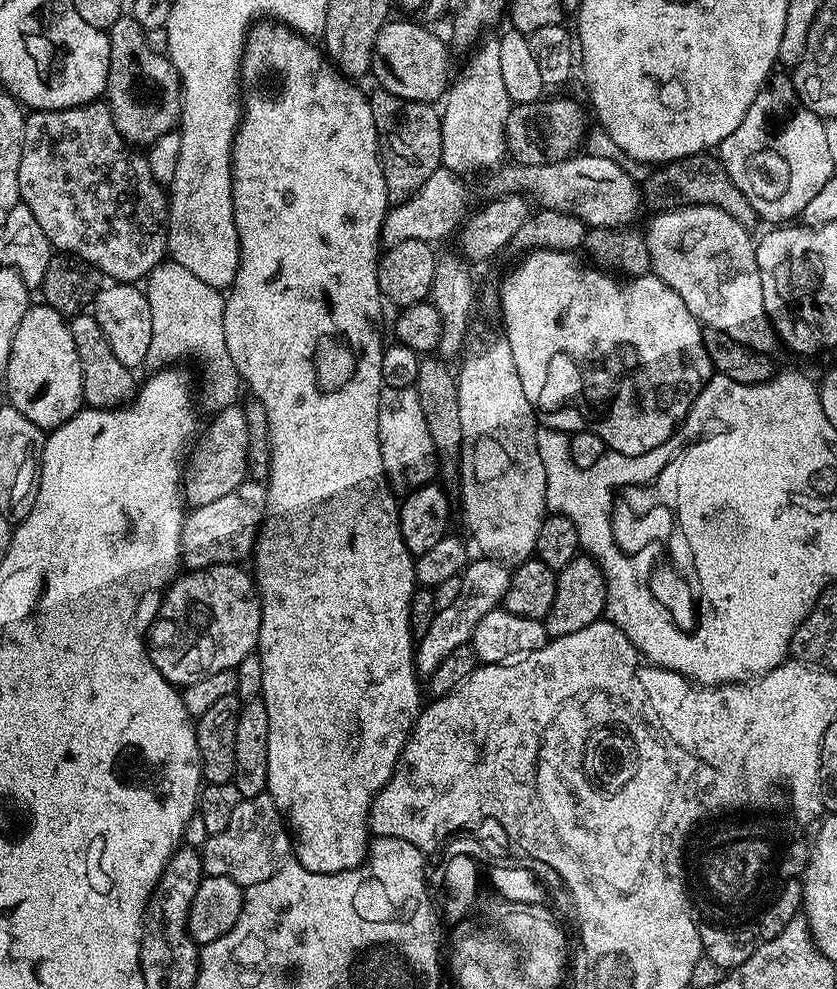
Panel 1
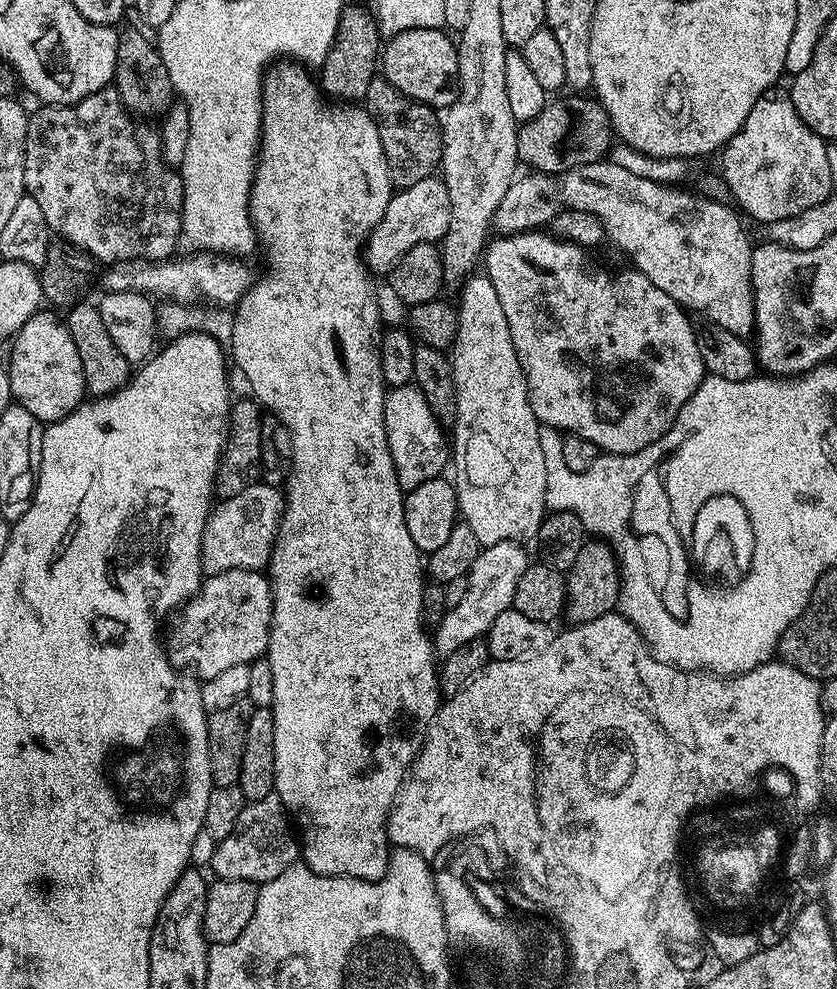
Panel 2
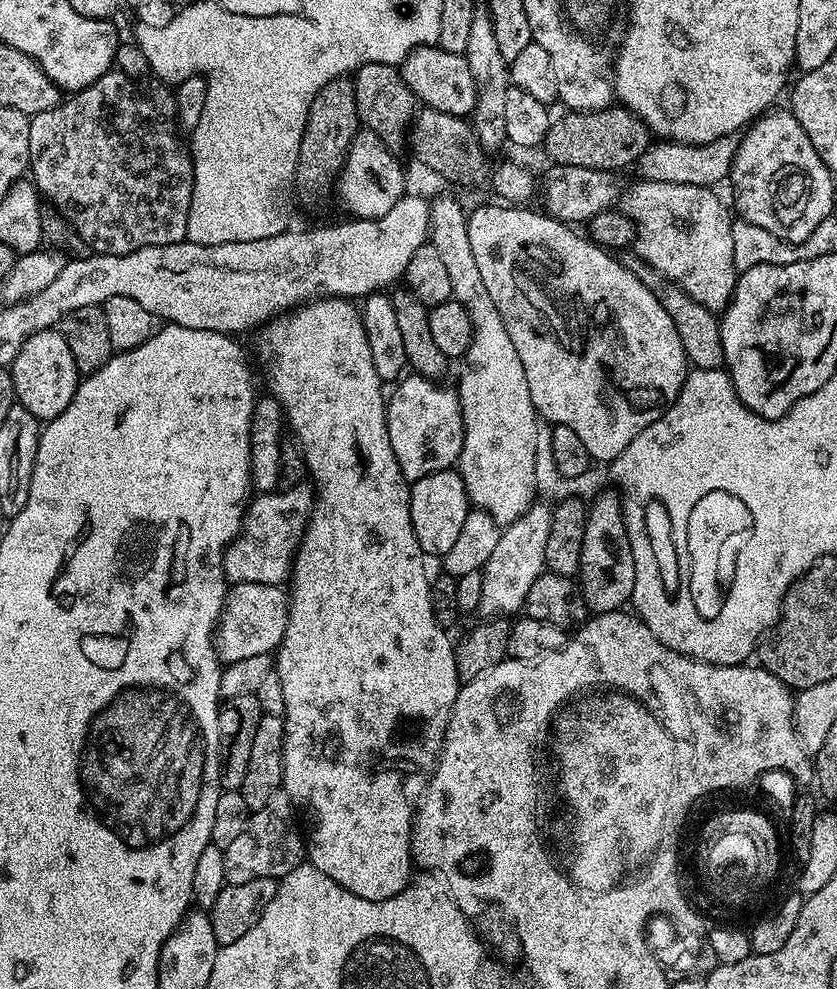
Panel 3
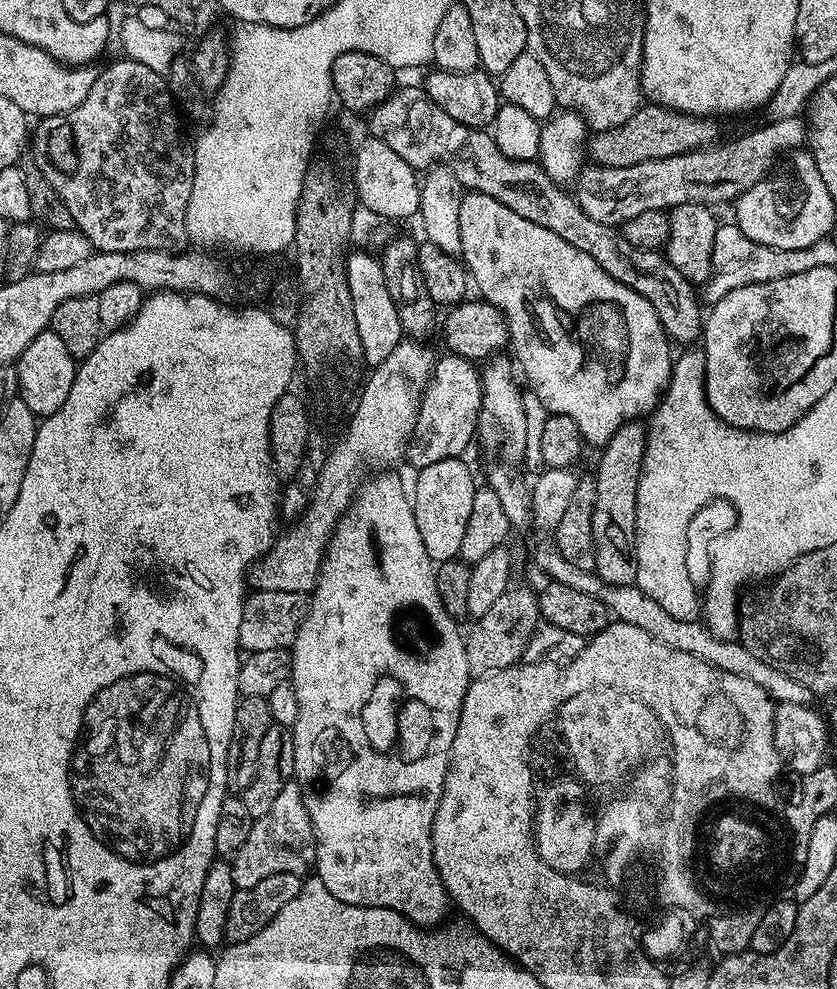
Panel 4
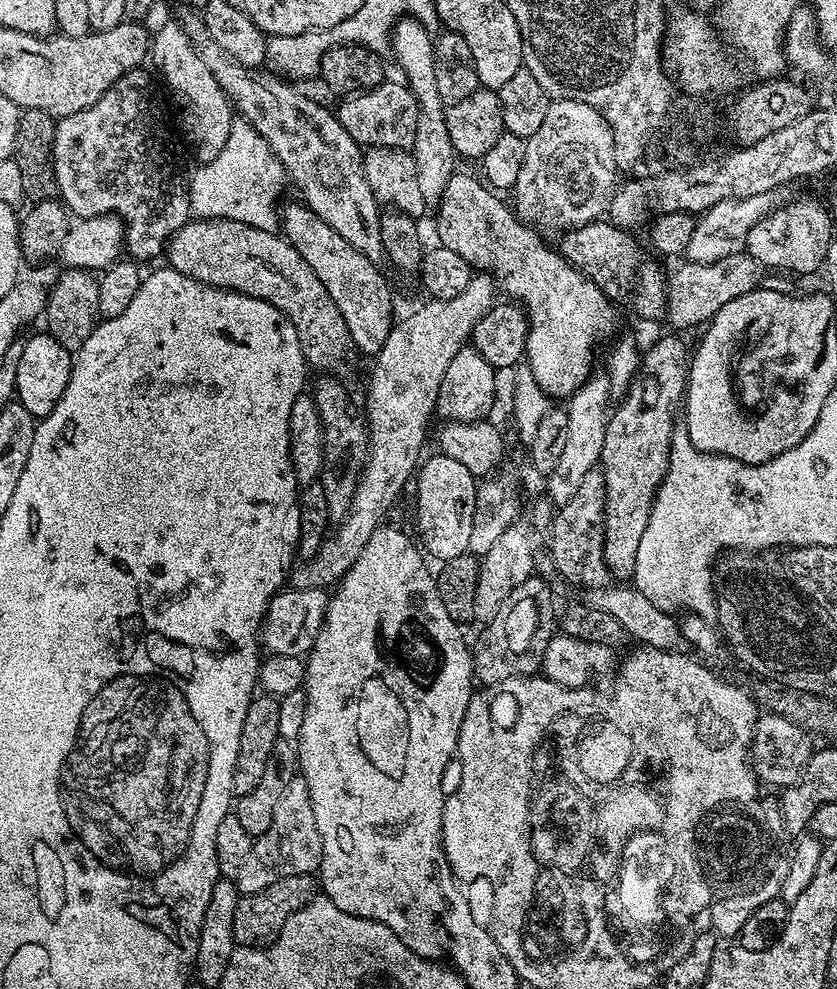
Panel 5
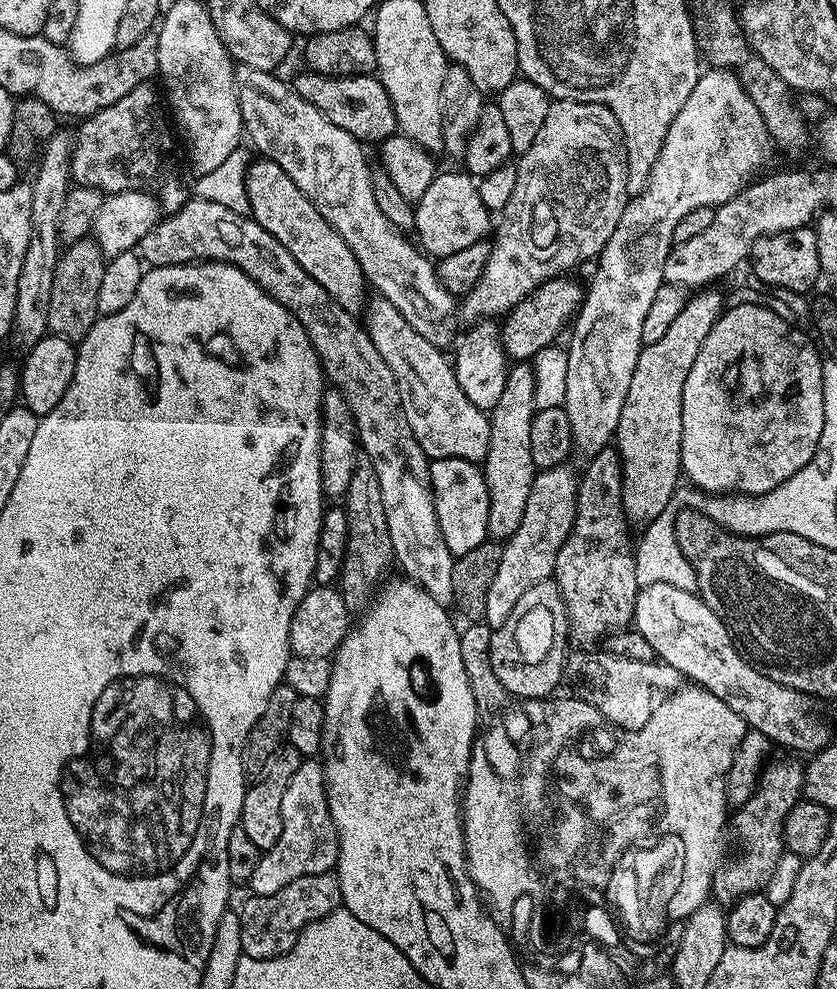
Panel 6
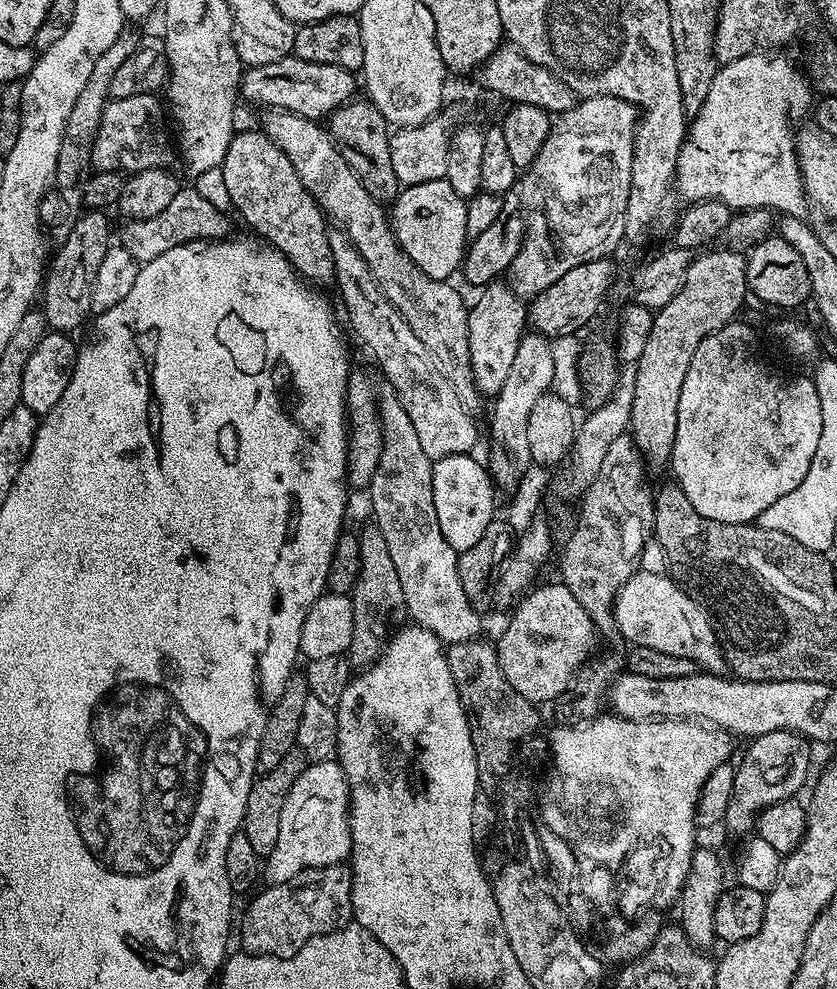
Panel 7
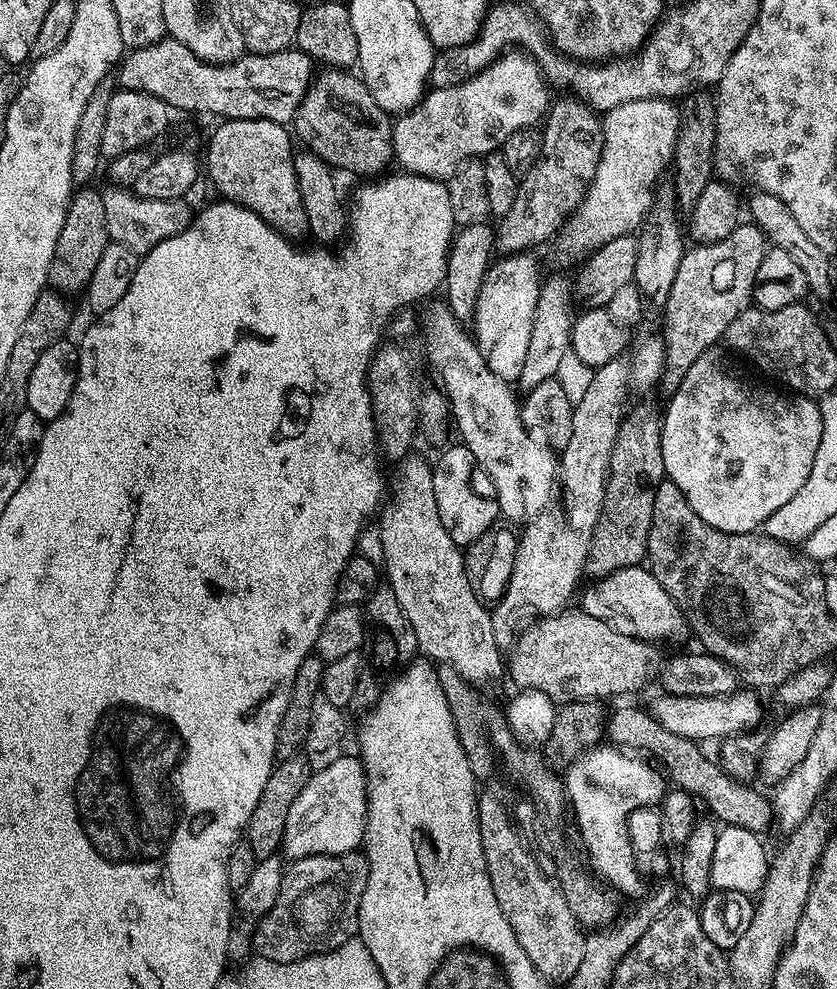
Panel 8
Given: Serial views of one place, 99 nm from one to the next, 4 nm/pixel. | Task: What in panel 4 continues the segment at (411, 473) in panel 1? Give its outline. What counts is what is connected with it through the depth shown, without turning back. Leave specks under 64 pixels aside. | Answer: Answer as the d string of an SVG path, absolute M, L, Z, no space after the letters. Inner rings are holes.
M444 354L436 361L432 376L420 398L420 409L408 444L407 463L419 470L434 466L434 462L446 462L463 457L464 451L477 439L476 427L482 406L481 369L473 361Z

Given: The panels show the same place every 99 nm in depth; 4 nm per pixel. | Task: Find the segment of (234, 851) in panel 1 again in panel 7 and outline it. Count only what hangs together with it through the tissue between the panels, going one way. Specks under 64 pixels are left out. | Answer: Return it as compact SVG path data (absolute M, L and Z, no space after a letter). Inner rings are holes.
M313 760L290 786L278 829L278 843L263 861L262 876L269 885L290 882L302 870L343 864L352 854L352 835L348 825L348 779L339 760Z

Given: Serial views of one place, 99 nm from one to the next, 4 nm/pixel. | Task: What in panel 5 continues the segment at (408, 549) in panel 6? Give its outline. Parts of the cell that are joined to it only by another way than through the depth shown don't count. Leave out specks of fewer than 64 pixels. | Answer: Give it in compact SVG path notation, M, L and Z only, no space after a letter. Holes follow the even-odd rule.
M192 218L169 240L167 256L167 267L186 274L198 282L215 288L226 288L229 292L241 292L262 302L270 302L270 306L278 309L294 326L298 342L302 346L305 365L309 369L321 368L319 371L324 374L340 374L340 371L351 362L352 356L354 357L350 330L346 330L346 322L338 306L334 306L334 298L326 294L326 286L322 286L318 274L310 270L310 262L306 262L306 258L302 258L302 254L298 254L298 250L294 250L294 246L284 239L283 235L255 228L246 222Z

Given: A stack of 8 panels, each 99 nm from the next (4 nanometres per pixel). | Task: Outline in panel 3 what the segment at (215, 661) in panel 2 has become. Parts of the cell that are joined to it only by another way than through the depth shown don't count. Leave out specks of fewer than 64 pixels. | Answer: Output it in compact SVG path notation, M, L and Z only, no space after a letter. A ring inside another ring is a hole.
M246 582L231 585L214 637L221 661L233 664L242 658L254 658L254 654L275 653L286 634L288 598L289 593L279 584Z

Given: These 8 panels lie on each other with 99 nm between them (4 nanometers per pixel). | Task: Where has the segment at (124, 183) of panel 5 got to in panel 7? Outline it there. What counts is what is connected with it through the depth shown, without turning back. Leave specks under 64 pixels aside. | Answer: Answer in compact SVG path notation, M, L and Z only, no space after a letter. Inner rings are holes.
M147 92L134 94L130 98L109 99L102 114L102 126L98 126L98 138L94 138L92 151L92 166L97 172L118 172L121 174L135 174L151 168L168 168L174 160L174 140L168 137L166 108L159 95Z

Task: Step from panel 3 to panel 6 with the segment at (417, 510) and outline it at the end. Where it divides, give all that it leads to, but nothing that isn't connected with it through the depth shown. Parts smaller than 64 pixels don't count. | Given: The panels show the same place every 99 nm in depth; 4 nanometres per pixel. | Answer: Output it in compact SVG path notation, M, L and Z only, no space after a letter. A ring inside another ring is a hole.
M450 457L431 461L428 469L432 475L432 500L436 503L436 517L442 538L453 557L467 554L469 550L474 550L474 546L489 539L490 494L481 465Z

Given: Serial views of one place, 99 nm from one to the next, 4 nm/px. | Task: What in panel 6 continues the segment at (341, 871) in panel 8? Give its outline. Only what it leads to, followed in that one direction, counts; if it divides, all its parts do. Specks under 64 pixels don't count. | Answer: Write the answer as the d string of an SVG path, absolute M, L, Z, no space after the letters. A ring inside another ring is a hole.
M332 872L310 874L282 886L278 894L269 896L249 895L249 900L238 908L241 920L241 940L243 955L255 960L269 960L281 955L296 945L300 932L310 922L329 916L341 907L340 883Z

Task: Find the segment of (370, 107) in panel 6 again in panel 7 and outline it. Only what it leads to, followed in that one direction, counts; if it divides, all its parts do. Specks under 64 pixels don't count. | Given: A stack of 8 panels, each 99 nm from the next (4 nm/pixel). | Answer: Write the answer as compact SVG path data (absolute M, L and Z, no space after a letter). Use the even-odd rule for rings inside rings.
M286 54L278 62L249 67L241 75L239 95L243 99L245 96L252 104L281 108L320 122L353 99L357 95L356 88L358 92L357 77L342 66L306 62L302 58Z

